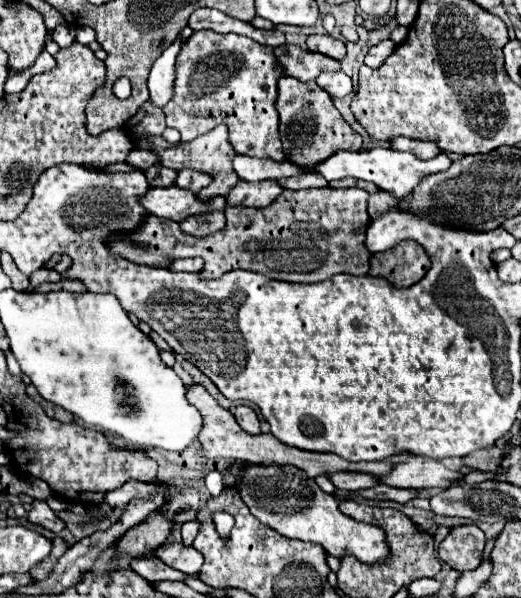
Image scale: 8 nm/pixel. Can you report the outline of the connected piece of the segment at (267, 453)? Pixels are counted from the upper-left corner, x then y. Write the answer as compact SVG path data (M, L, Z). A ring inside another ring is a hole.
M195 384L193 388L187 390L187 400L197 406L197 410L201 412L203 416L203 430L201 430L201 436L199 436L199 442L203 446L203 456L207 458L233 458L237 462L247 462L247 464L263 464L263 466L269 466L269 464L279 464L279 466L285 466L285 464L293 464L301 470L305 470L311 478L319 476L321 474L337 474L342 471L361 472L365 474L373 474L377 478L383 478L383 476L389 476L393 466L413 458L411 452L401 452L397 456L391 456L387 460L377 460L377 462L347 462L345 458L337 456L337 454L325 454L325 452L309 452L309 450L301 450L301 448L291 448L287 444L283 444L281 440L277 440L273 434L257 434L257 436L251 436L247 434L235 420L235 416L221 408L215 398L199 384Z

